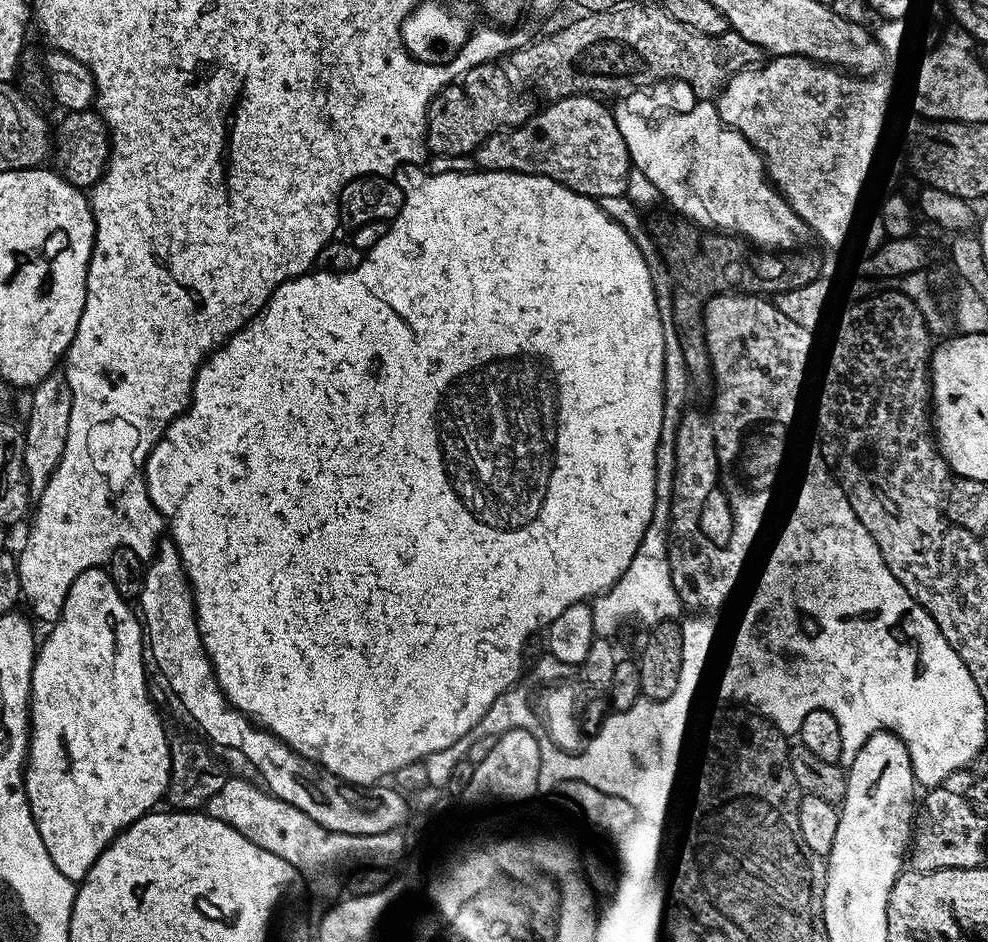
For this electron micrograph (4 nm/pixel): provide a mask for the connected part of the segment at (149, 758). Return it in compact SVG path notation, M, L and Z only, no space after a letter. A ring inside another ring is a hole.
M93 566L78 573L64 595L64 605L60 611L60 619L51 625L48 637L43 637L36 653L36 661L32 667L30 695L30 739L27 741L26 763L22 768L22 791L28 802L28 810L36 823L36 830L42 838L42 846L46 846L46 854L50 854L50 862L58 866L58 870L66 879L79 882L88 873L88 867L100 855L105 844L112 840L117 832L128 827L139 816L145 816L157 807L156 804L167 791L168 775L172 772L172 754L170 736L164 733L164 724L148 697L148 684L144 681L144 660L146 664L146 644L142 639L142 625L137 613L128 609L129 601L121 596L108 577L103 567Z

